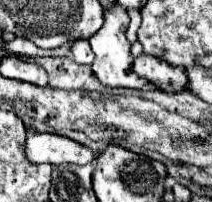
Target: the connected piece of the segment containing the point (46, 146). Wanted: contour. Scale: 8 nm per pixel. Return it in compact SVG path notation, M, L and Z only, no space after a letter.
M31 133L27 137L25 153L31 163L49 163L49 165L61 165L61 163L87 165L95 159L95 153L89 147L69 137L51 133Z

